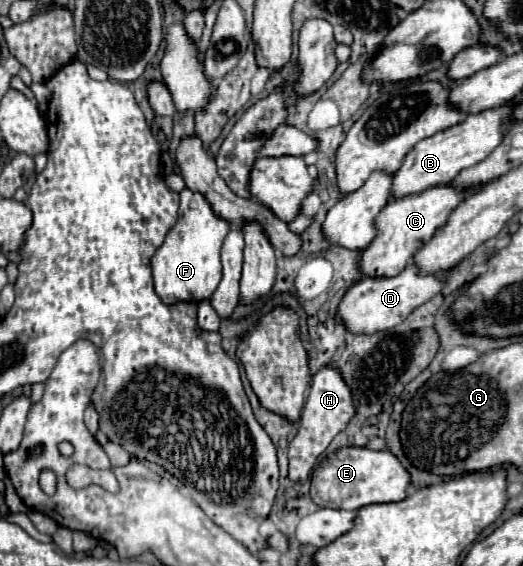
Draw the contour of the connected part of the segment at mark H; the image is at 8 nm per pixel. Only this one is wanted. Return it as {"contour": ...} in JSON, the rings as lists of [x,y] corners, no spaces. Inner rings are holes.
{"contour":[[[321,367],[311,377],[309,397],[301,413],[299,431],[289,445],[289,479],[293,483],[305,483],[319,459],[319,455],[329,447],[333,437],[337,437],[355,415],[355,403],[351,399],[351,389],[347,387],[343,375],[335,367]]]}

